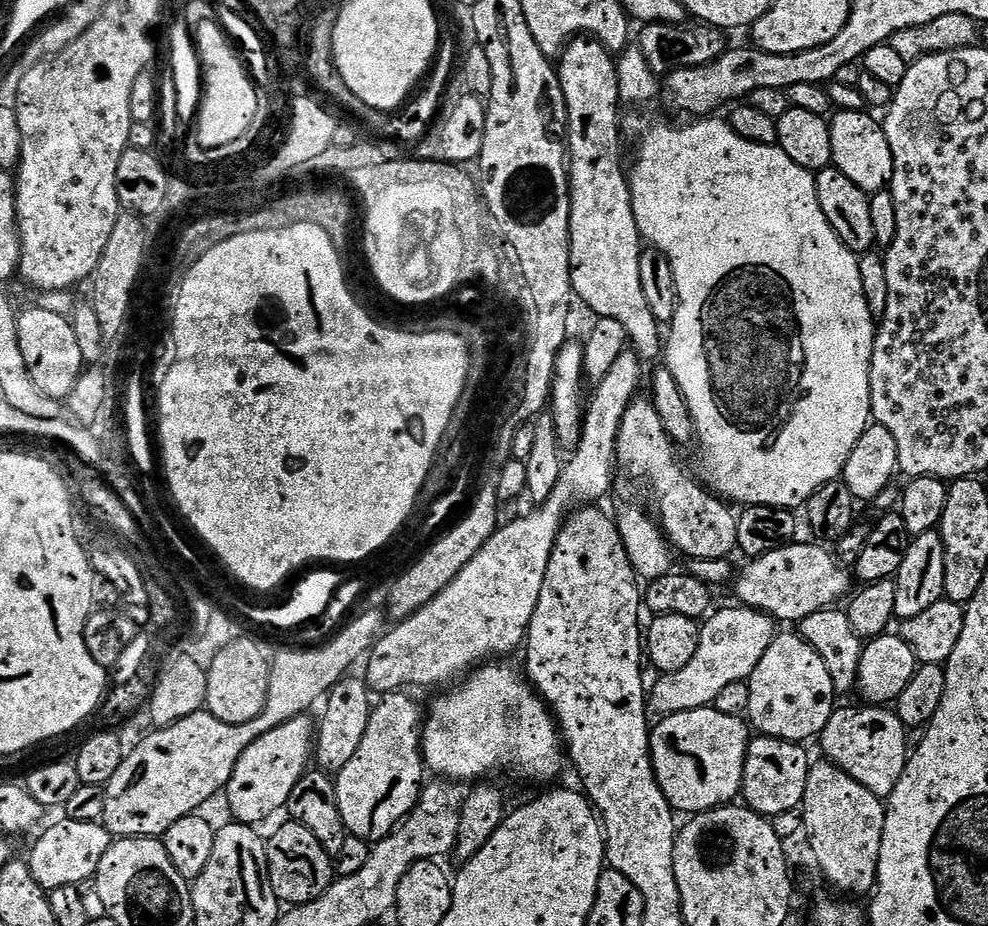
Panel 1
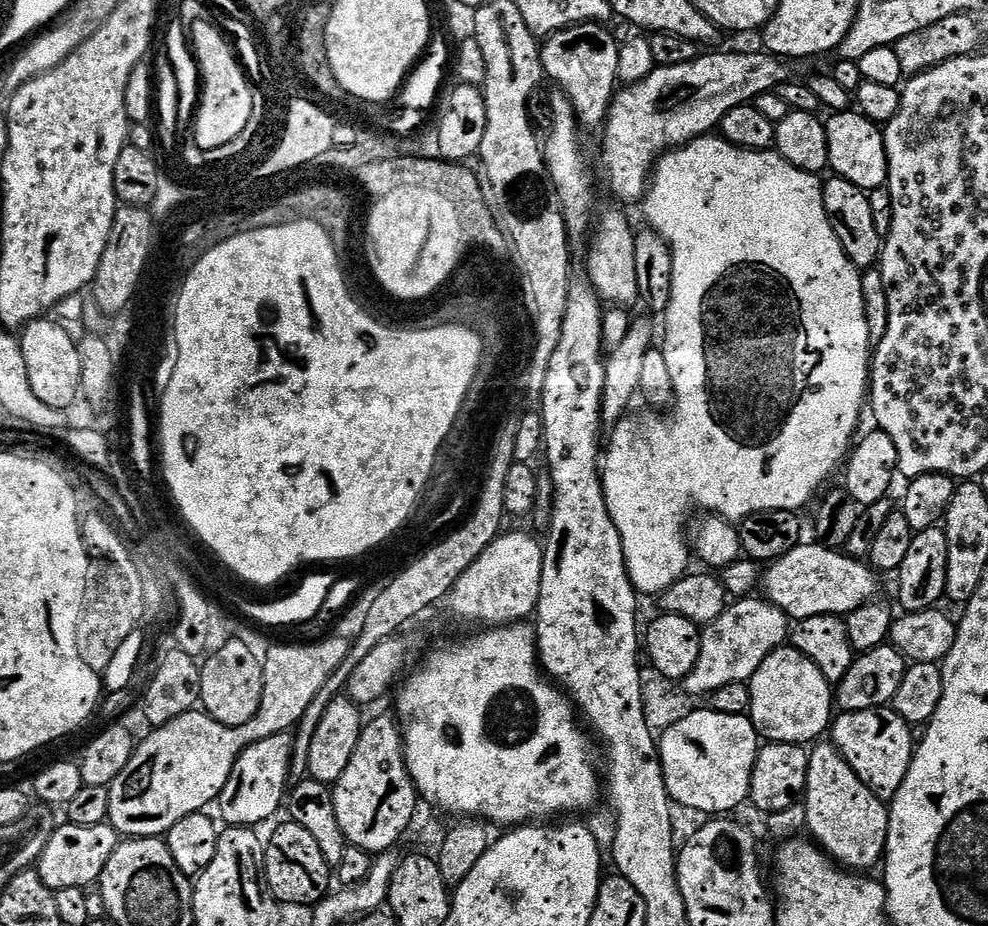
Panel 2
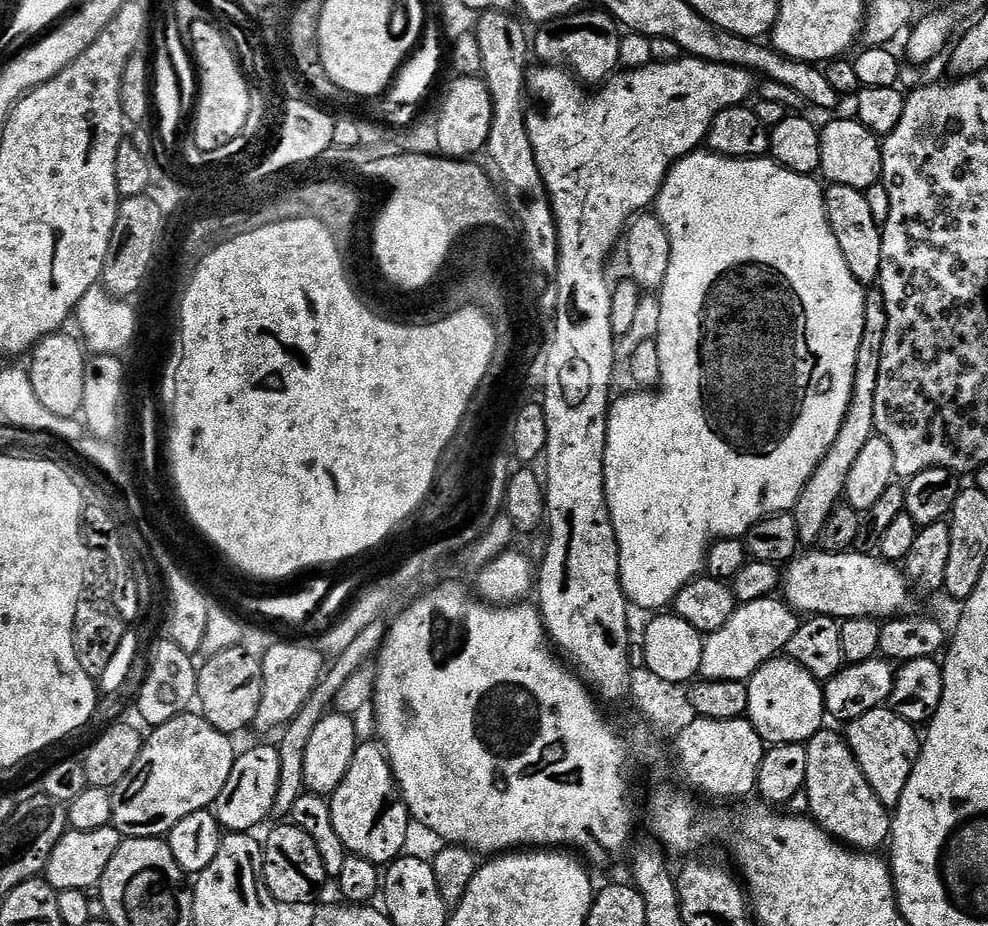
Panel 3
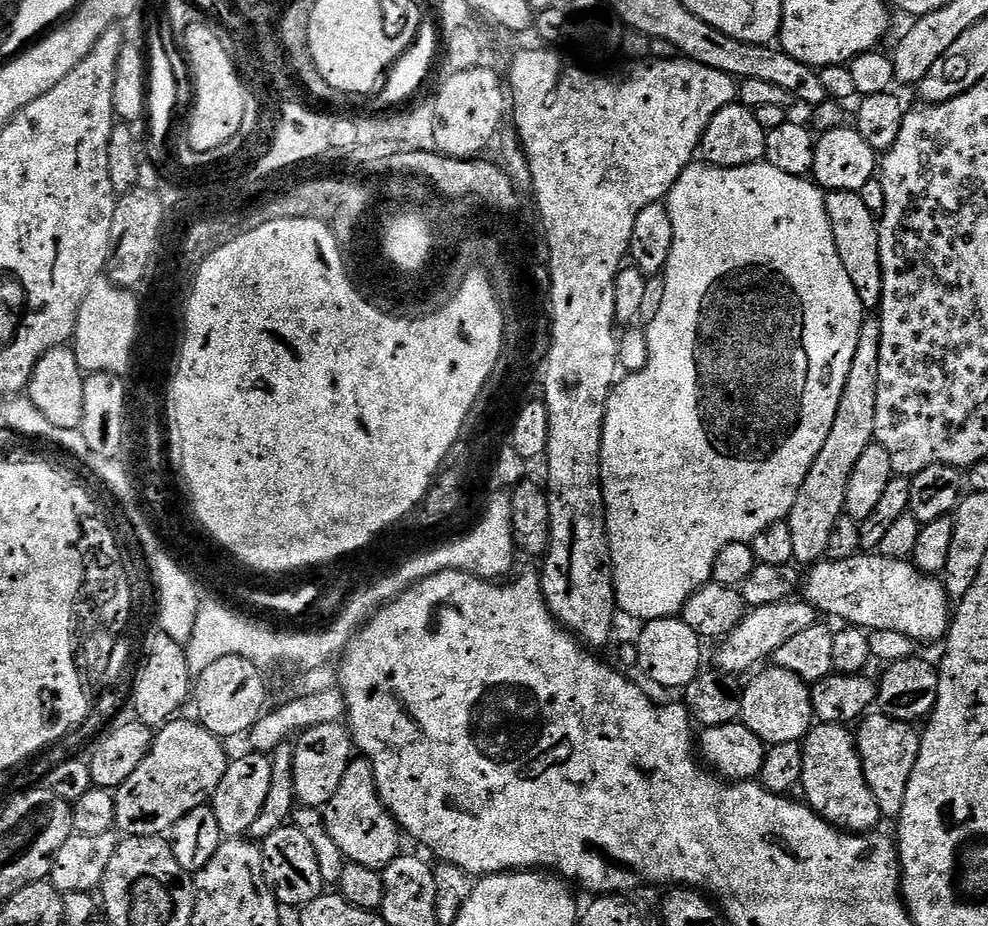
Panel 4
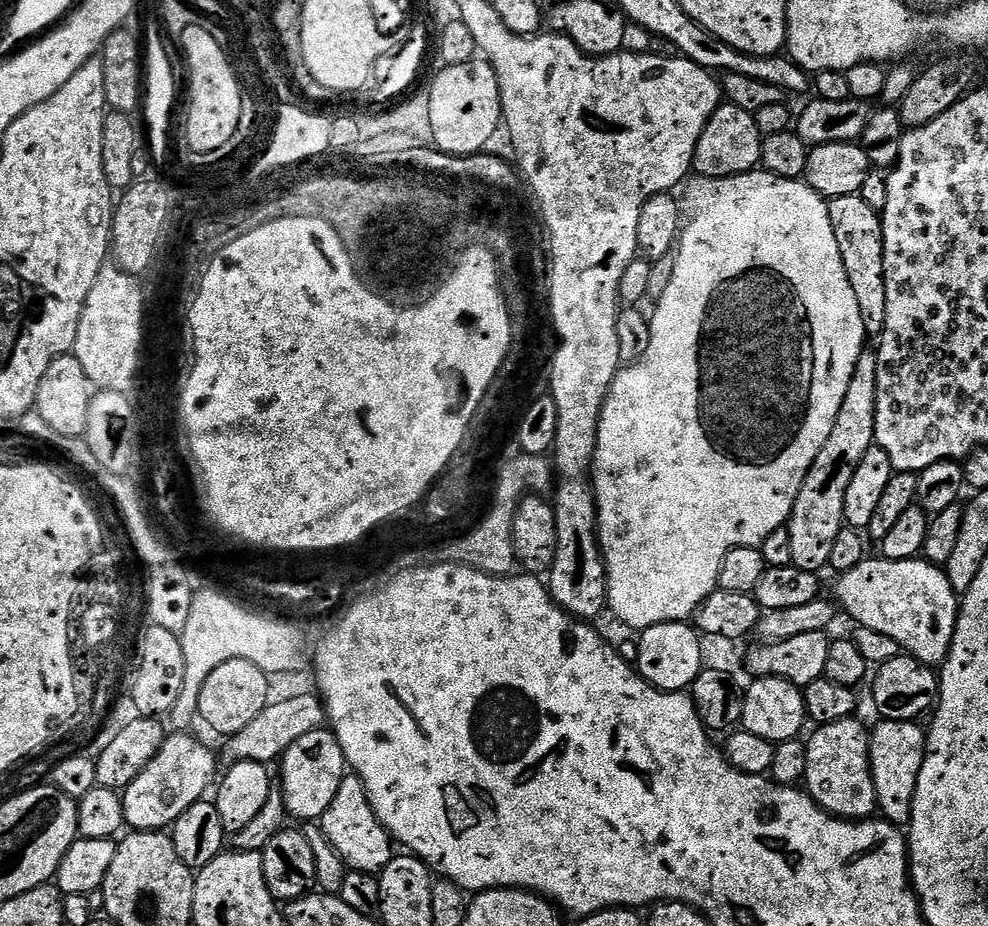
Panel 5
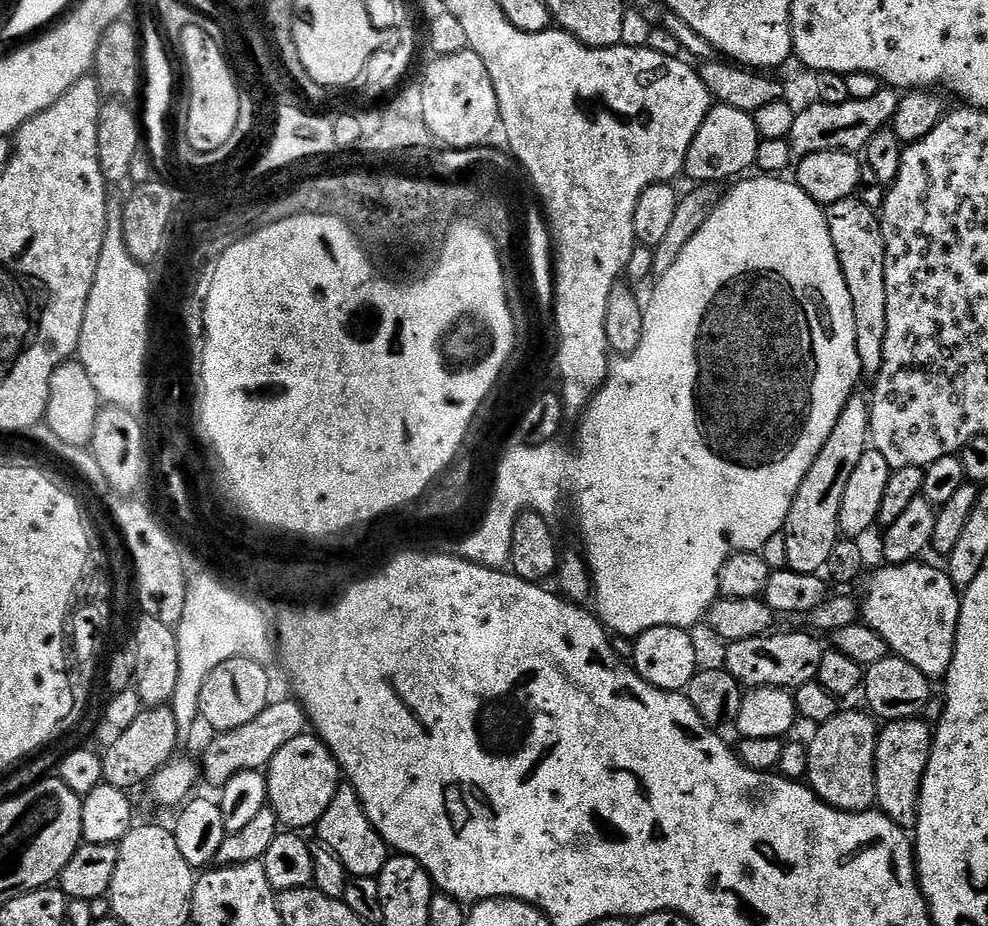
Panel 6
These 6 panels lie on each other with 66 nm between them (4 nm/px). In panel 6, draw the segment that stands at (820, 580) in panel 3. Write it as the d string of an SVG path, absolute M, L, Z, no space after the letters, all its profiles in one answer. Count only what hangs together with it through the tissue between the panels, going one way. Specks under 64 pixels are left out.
M924 563L880 566L872 577L869 575L864 600L862 596L862 620L888 643L891 655L918 666L930 678L943 678L954 658L962 596L943 567L931 568Z

